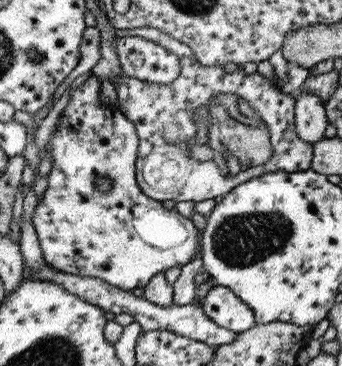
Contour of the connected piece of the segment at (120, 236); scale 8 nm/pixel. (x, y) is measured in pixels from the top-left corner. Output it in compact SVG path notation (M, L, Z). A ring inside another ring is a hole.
M92 74L78 86L60 114L52 139L45 147L45 153L54 155L54 163L43 193L44 199L38 201L32 215L32 224L46 264L70 275L98 277L108 285L130 292L136 287L144 288L158 273L188 265L196 254L203 251L202 237L191 218L177 213L172 205L155 201L142 193L135 174L139 148L135 125L116 105L102 106L99 95L100 79ZM97 177L107 177L111 181L107 192L97 188Z

